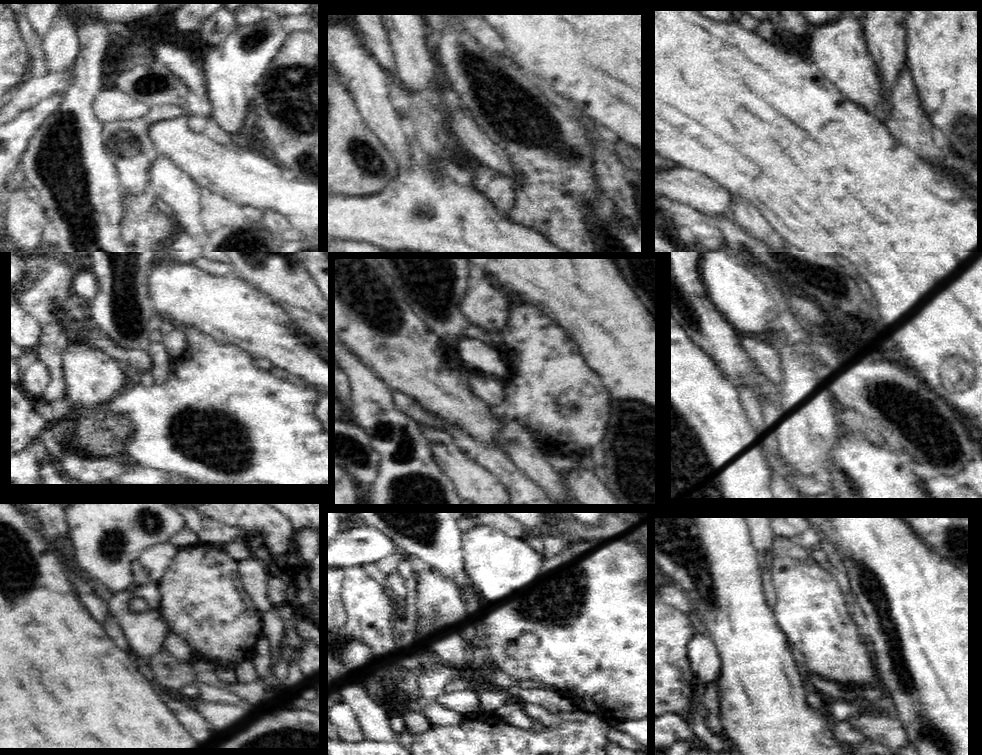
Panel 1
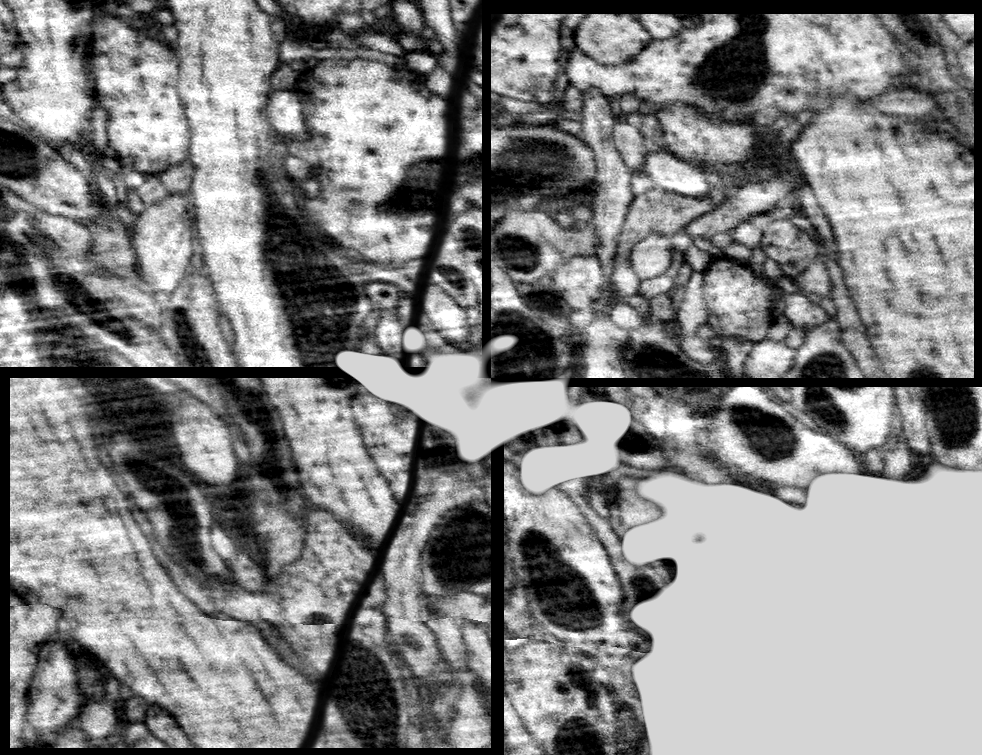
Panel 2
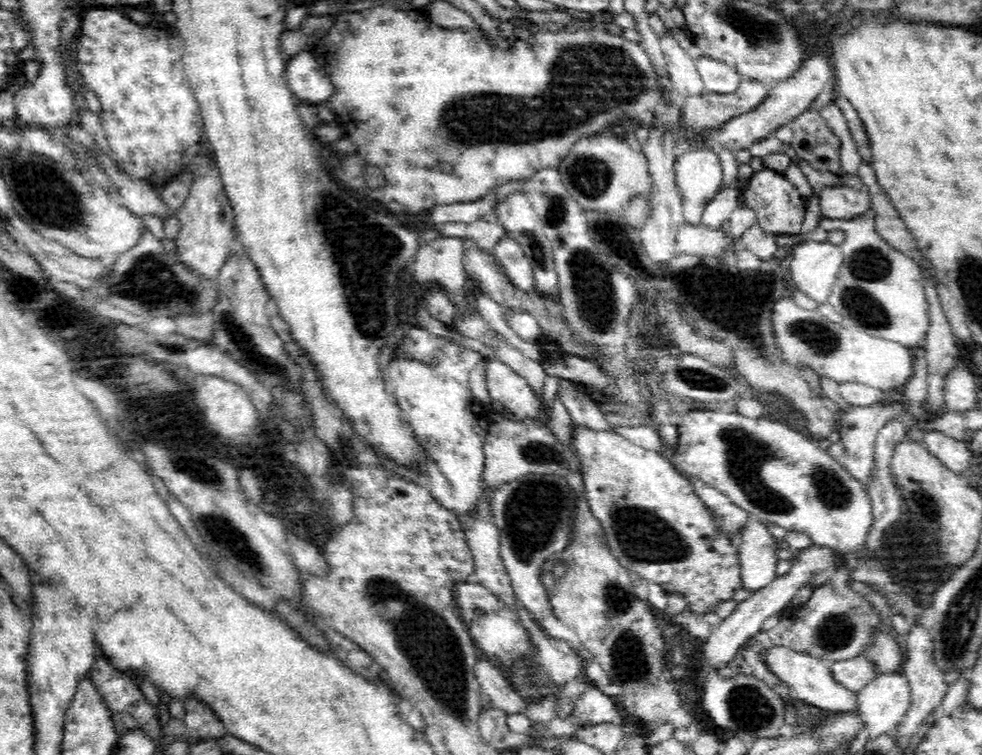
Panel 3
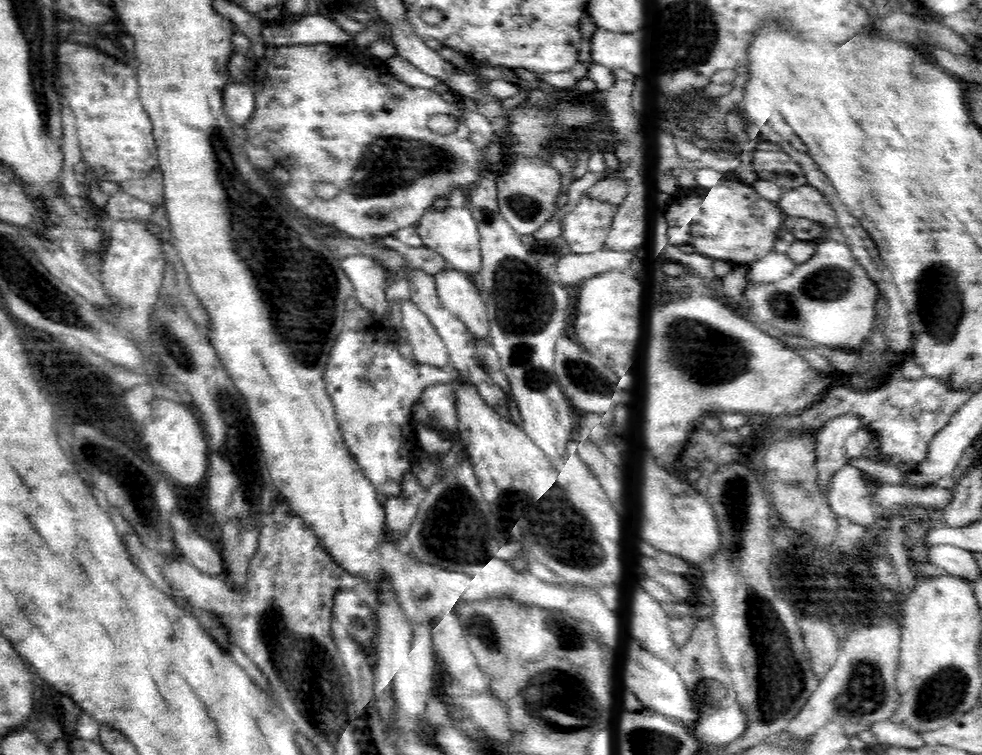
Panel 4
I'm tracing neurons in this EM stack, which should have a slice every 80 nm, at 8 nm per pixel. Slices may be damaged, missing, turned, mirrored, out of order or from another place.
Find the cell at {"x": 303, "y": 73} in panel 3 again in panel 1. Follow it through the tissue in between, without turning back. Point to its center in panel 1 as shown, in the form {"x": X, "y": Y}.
{"x": 703, "y": 657}

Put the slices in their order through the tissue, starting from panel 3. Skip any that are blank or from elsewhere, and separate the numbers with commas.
3, 2, 4, 1

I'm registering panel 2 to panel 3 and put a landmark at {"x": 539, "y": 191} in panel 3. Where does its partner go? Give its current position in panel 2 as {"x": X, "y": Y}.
{"x": 464, "y": 237}

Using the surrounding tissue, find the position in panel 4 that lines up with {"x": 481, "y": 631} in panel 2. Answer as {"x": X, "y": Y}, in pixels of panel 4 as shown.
{"x": 426, "y": 613}

